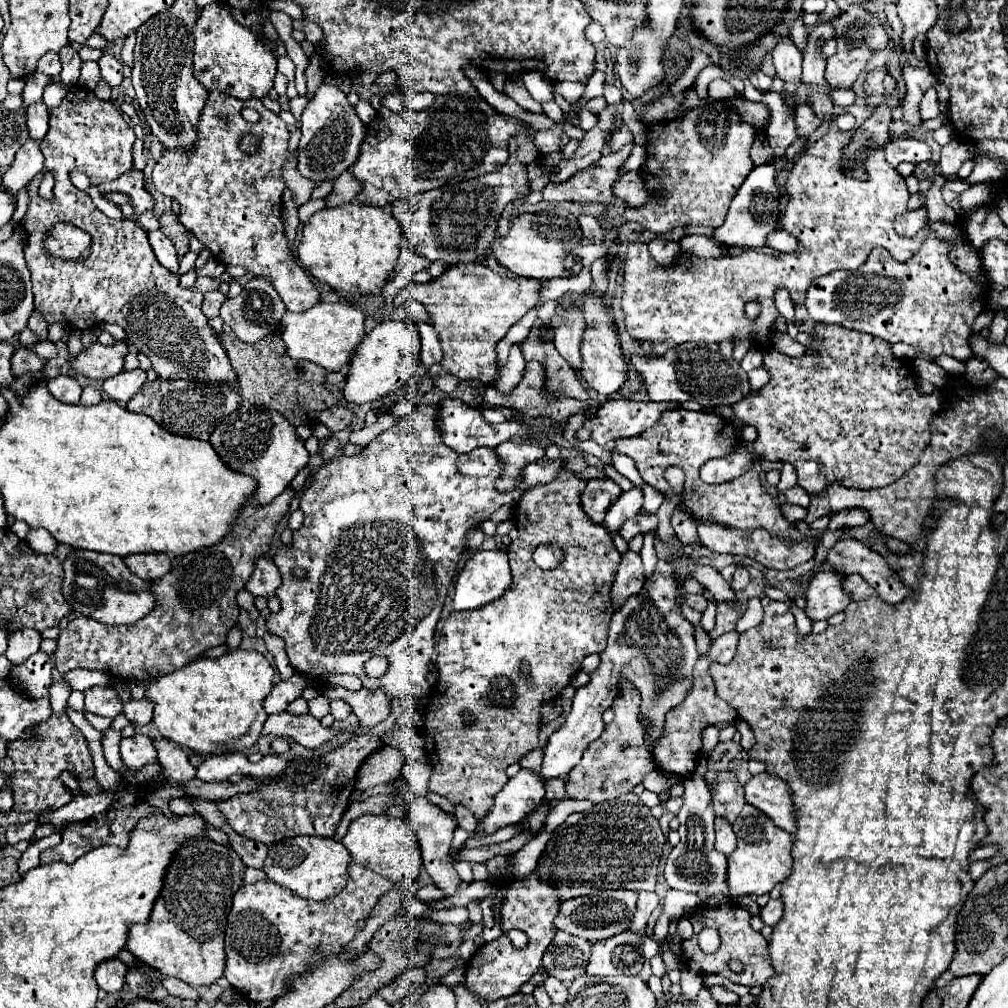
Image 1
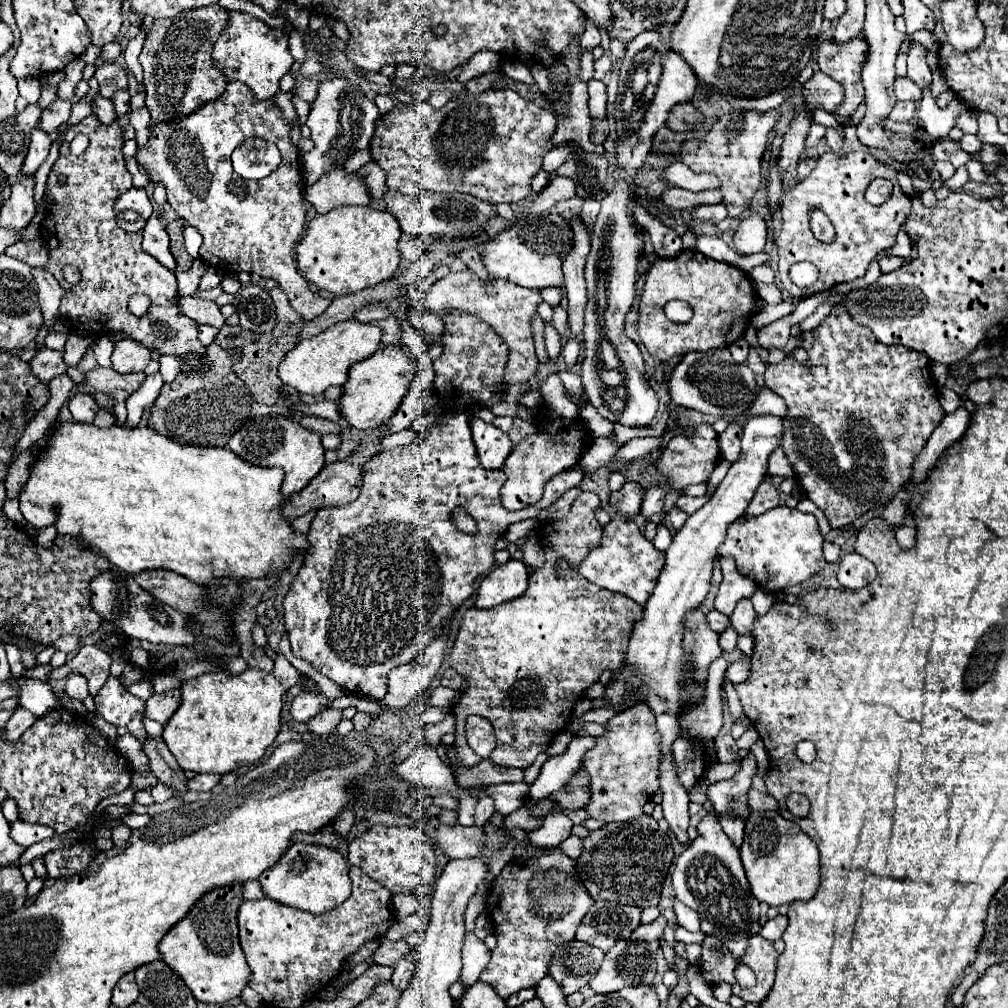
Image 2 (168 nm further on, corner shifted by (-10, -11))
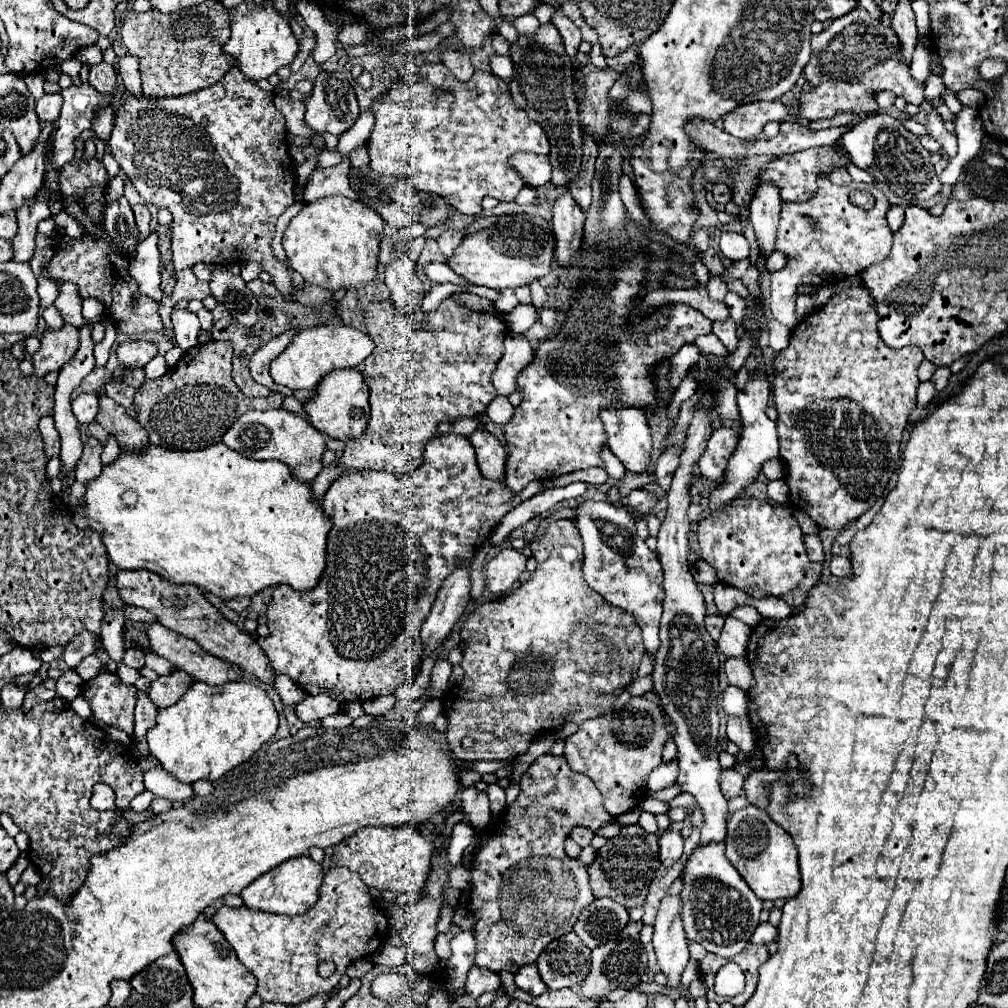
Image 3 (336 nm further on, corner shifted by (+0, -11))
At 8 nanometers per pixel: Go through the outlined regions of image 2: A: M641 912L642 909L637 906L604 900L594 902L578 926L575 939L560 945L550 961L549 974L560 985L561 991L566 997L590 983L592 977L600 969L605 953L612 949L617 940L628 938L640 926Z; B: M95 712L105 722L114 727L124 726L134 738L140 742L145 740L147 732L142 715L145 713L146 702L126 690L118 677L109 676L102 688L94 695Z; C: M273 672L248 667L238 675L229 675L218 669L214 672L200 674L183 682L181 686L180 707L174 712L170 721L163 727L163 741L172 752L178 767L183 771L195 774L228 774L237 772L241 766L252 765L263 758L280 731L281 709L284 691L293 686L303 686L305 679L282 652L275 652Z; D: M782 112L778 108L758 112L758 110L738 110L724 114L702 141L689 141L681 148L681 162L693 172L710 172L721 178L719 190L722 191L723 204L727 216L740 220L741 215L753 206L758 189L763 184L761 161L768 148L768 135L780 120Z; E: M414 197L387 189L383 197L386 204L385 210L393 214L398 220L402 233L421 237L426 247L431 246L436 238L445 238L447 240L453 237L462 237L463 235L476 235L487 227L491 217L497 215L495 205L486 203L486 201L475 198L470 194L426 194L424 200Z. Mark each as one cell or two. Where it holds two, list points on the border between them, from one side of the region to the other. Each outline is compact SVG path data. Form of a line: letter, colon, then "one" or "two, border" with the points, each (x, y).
A: two, border (575, 939), (594, 945), (605, 952)
B: one
C: one
D: one
E: one

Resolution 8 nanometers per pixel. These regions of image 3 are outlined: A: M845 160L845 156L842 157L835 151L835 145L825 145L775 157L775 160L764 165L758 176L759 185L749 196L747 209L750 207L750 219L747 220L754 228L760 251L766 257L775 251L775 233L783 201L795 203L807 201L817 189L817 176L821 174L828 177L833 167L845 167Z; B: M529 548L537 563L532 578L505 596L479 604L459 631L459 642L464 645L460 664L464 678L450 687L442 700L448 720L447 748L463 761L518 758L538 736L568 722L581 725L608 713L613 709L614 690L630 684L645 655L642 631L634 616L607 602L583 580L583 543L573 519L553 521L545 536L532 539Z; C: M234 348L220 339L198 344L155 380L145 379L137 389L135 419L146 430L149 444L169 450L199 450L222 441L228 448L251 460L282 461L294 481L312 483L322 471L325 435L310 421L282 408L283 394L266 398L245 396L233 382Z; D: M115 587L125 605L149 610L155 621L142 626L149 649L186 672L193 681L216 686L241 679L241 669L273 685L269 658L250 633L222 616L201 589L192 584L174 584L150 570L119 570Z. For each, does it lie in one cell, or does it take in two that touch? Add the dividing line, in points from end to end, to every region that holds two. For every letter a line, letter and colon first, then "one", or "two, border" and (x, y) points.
A: two, border (759, 183), (770, 181), (778, 189), (778, 193), (783, 200)
B: one
C: two, border (281, 408), (249, 409), (230, 425), (221, 436), (221, 440)
D: two, border (155, 619), (177, 633), (193, 639), (214, 655), (235, 663), (240, 669)

